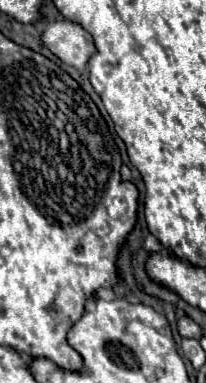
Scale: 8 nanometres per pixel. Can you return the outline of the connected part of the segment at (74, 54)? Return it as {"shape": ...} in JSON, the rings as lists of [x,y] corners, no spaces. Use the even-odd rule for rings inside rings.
{"shape":[[[69,20],[49,22],[41,34],[43,44],[65,64],[77,70],[87,70],[87,60],[93,54],[93,38],[79,24]]]}

